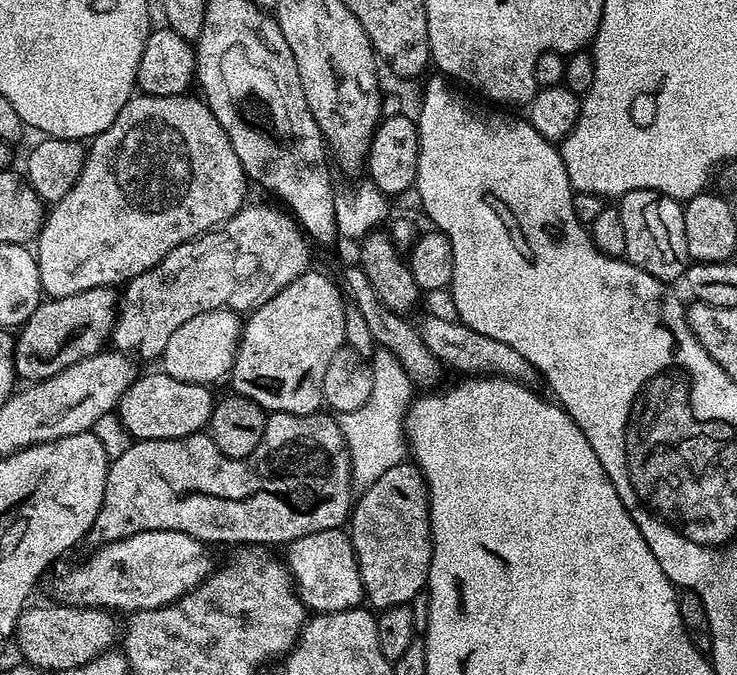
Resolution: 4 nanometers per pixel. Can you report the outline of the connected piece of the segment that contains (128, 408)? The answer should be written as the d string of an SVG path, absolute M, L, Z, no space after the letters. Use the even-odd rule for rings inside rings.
M163 370L141 375L126 390L118 405L118 415L133 441L182 438L208 427L209 413L200 412L201 385L187 384L167 375Z

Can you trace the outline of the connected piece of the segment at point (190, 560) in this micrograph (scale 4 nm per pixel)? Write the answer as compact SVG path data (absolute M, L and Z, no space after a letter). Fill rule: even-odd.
M178 530L139 532L130 538L99 545L93 552L96 553L89 560L82 561L73 572L61 574L60 581L56 584L57 601L77 608L107 608L117 613L124 612L123 614L145 612L151 608L161 608L163 604L172 604L198 587L214 571L212 556L208 553L211 552L209 545Z

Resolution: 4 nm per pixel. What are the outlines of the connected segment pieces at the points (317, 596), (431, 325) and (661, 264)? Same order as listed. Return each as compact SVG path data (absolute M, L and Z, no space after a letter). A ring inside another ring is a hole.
M331 528L306 534L287 545L286 552L288 552L286 567L292 576L296 594L304 603L305 609L319 614L344 612L347 608L361 607L364 600L364 587L347 531Z
M425 314L418 320L422 342L434 354L434 358L445 369L453 368L456 374L469 376L504 376L508 380L527 381L528 375L533 375L533 368L526 358L518 354L518 350L506 346L506 342L498 342L494 338L486 338L486 334L478 334L470 330L470 326L461 324L459 320L447 320L431 314Z
M634 190L619 197L622 226L626 230L624 256L634 266L665 282L679 281L690 263L686 250L686 226L681 201L654 190Z

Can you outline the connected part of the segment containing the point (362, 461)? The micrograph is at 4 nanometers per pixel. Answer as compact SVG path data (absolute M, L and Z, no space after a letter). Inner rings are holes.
M377 347L370 357L373 374L373 390L364 406L349 413L339 414L342 438L348 447L352 463L352 483L357 489L363 490L374 486L390 466L405 463L410 449L404 434L404 419L408 406L414 399L412 379L402 370L402 362L390 350Z

